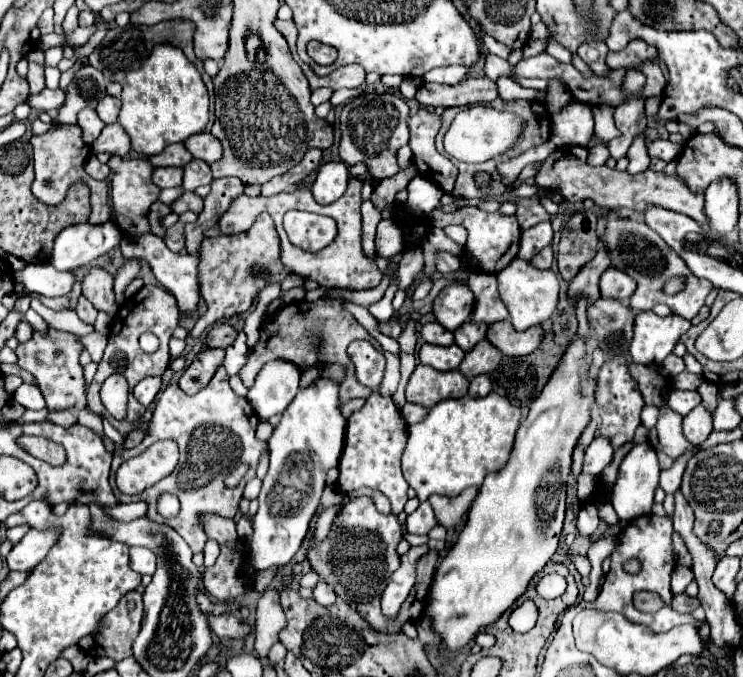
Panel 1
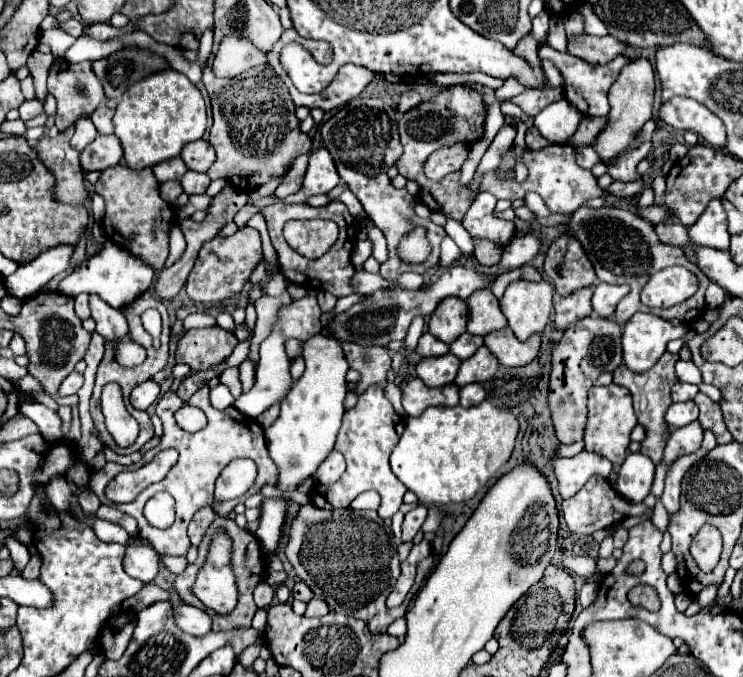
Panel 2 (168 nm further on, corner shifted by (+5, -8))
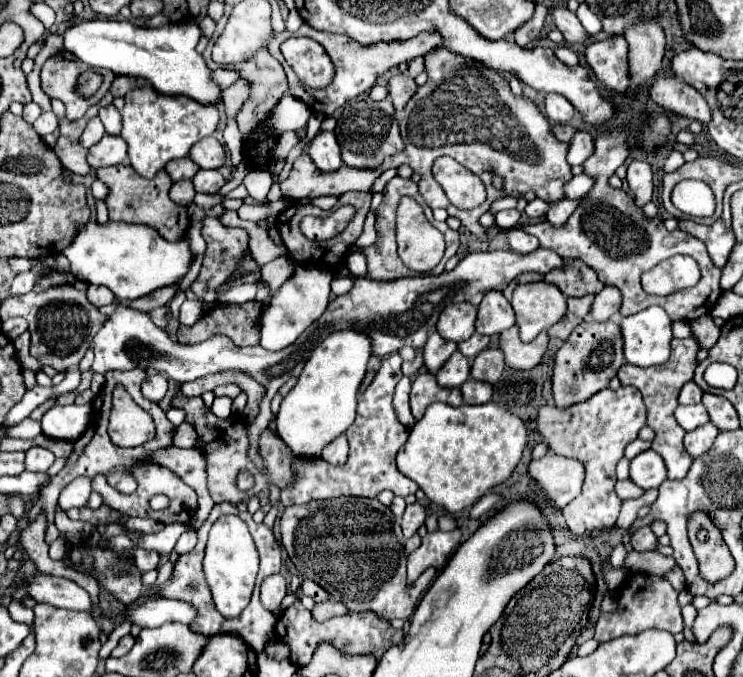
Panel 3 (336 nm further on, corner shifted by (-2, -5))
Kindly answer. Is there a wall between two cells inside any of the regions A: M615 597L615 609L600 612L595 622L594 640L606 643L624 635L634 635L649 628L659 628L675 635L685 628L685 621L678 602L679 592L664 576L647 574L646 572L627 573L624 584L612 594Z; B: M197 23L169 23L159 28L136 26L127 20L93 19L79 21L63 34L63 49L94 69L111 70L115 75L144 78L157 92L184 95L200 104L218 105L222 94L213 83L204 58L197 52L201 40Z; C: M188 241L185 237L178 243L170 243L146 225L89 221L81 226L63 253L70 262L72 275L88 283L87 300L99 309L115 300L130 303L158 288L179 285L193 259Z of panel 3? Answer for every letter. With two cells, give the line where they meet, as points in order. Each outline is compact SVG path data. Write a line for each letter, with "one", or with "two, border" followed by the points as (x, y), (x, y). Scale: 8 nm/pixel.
A: one
B: one
C: two, border (88, 285), (90, 283), (104, 285), (116, 299)

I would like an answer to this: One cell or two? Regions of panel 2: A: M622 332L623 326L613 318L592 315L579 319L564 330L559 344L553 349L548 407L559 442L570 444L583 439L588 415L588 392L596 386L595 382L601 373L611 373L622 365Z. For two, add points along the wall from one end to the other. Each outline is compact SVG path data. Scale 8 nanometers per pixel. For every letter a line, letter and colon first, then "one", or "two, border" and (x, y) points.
A: one

